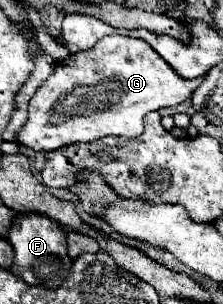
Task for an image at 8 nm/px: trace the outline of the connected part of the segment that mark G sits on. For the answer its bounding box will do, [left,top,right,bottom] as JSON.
[17,35,207,151]

